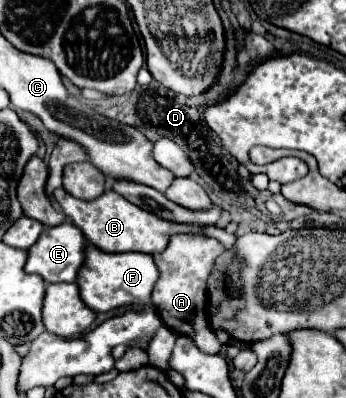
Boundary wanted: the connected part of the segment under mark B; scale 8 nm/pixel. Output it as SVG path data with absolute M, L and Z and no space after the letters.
M58 188L52 198L60 204L62 212L84 232L84 236L102 252L144 252L144 254L156 254L162 252L168 246L168 240L172 234L196 234L196 236L210 236L220 240L226 248L232 248L236 242L234 234L228 234L224 228L218 228L214 224L200 226L200 224L176 224L162 220L132 202L128 202L124 196L116 194L114 190L106 190L102 196L98 196L92 202L72 198L64 192L64 188Z

